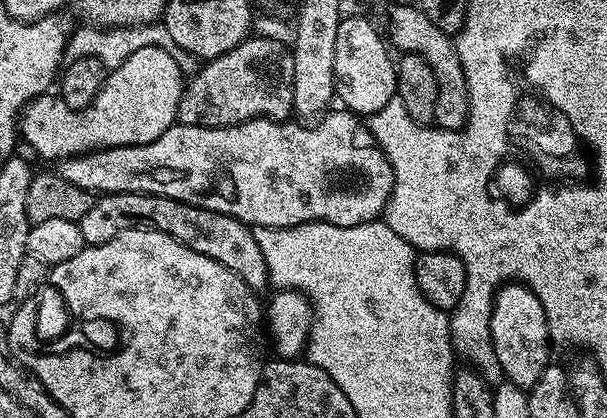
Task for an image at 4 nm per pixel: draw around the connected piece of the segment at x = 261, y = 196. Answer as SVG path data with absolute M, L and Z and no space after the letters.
M331 108L318 120L310 124L302 121L280 120L277 118L251 118L236 126L185 126L176 124L169 127L157 140L149 144L137 144L136 146L114 146L104 150L91 150L88 154L79 154L75 158L64 158L58 163L57 173L69 184L77 184L77 188L85 188L92 196L104 194L152 194L153 196L165 196L173 200L181 200L185 204L193 204L201 208L209 208L213 212L221 212L225 216L233 216L241 220L246 226L300 226L306 222L328 222L338 226L356 226L362 222L376 221L386 211L387 201L395 187L393 168L385 156L385 152L375 142L368 123L358 114L351 113L346 108Z

